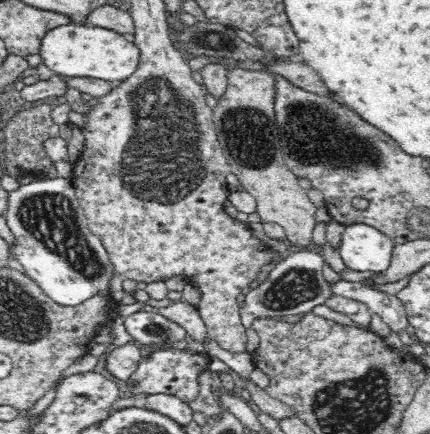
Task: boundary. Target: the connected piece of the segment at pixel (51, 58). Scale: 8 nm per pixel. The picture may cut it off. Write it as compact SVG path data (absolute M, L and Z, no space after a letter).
M74 22L48 30L40 42L38 52L54 74L67 77L90 77L119 84L130 78L140 60L140 49L130 37L106 27L78 25Z

